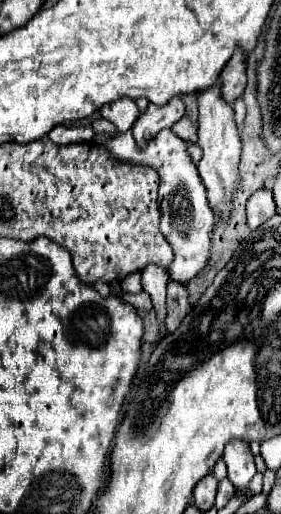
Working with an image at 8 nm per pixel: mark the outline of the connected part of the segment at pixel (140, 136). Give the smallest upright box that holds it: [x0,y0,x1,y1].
[132,98,184,148]

